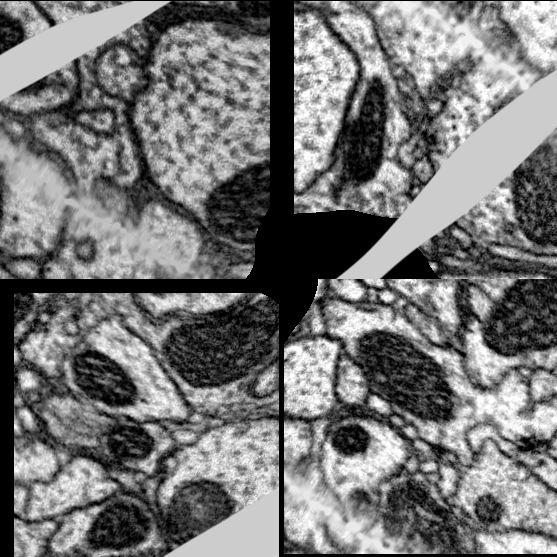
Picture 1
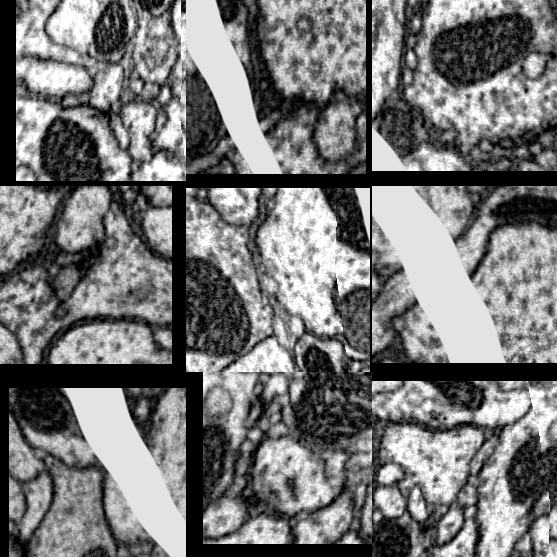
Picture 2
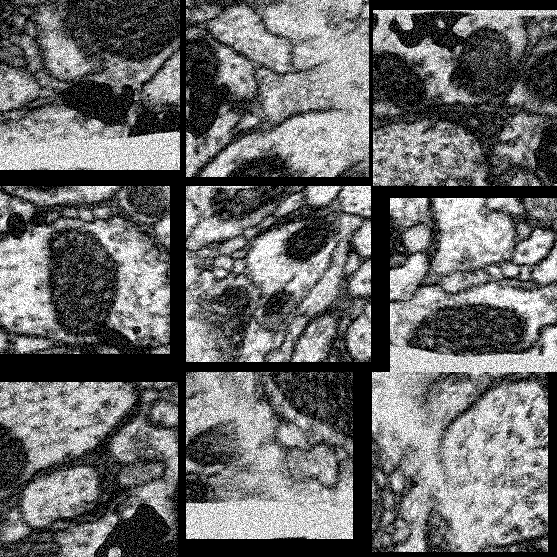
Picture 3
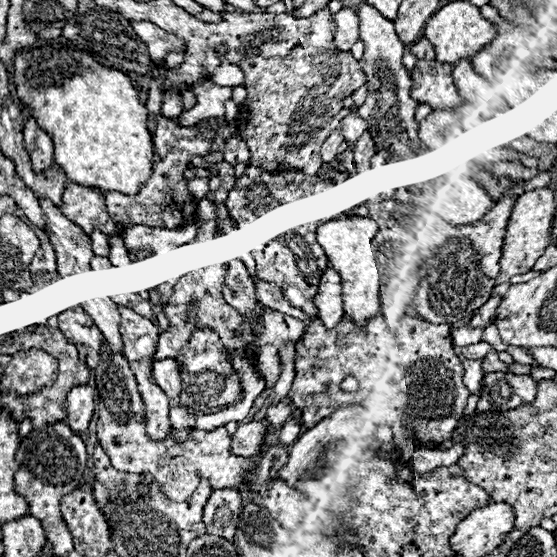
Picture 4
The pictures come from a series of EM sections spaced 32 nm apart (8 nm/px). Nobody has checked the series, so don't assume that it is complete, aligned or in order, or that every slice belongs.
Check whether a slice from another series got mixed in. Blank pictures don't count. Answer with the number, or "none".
4

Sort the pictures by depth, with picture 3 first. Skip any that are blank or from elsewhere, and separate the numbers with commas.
3, 1, 2

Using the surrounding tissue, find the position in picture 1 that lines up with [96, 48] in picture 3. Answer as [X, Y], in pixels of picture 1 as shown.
[243, 372]

